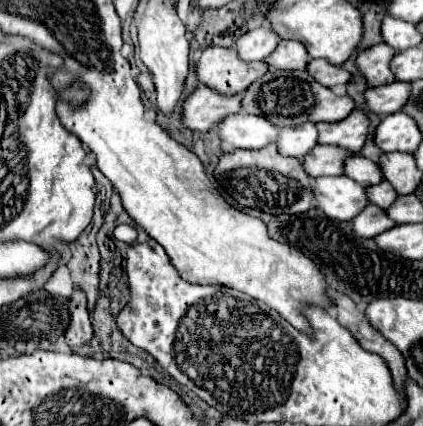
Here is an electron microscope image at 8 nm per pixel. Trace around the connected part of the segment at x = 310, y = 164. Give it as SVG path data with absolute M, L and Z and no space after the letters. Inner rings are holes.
M317 145L307 157L303 157L303 165L311 177L343 175L343 163L351 155L351 151L343 151L335 145Z

